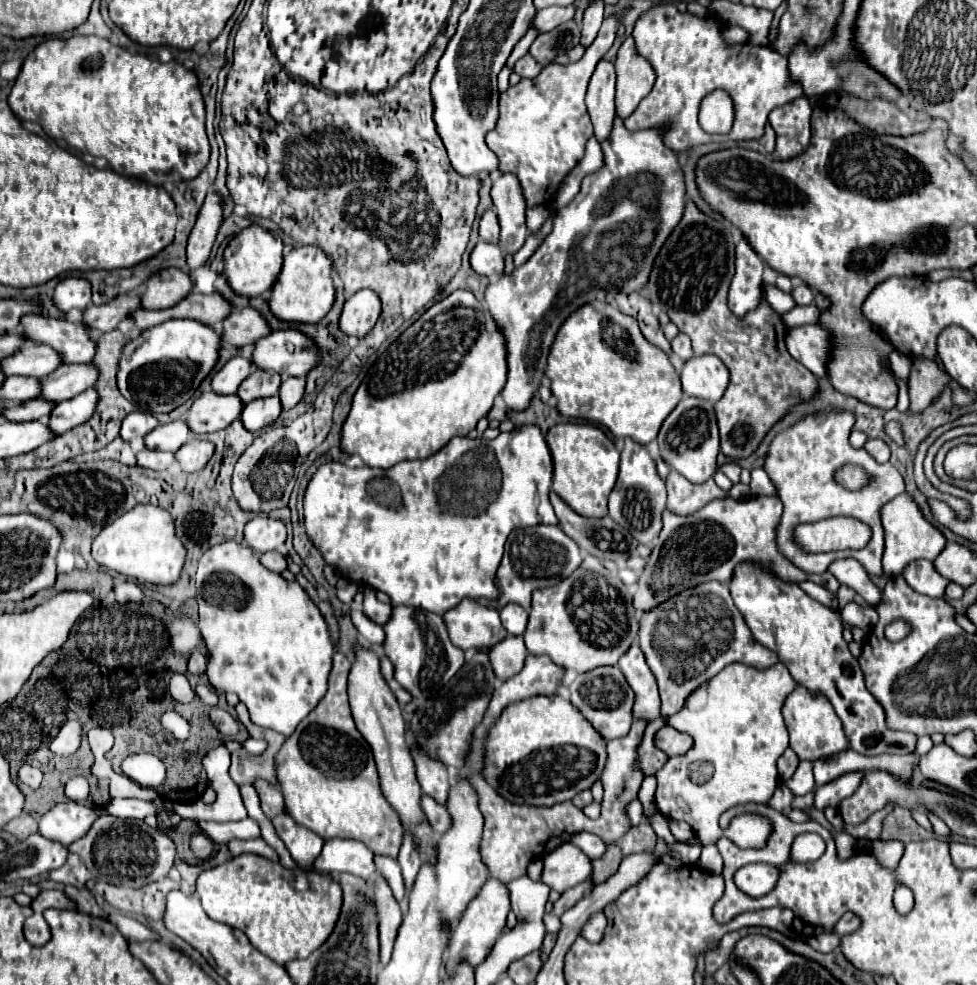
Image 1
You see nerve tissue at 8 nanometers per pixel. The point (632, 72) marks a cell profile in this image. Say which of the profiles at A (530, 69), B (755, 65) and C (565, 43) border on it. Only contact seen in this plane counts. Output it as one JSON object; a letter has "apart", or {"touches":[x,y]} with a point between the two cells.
{"A":"apart","B":{"touches":[652,68]},"C":"apart"}

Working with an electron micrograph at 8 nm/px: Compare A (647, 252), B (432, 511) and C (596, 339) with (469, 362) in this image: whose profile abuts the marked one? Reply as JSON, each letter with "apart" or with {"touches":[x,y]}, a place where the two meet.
{"A":{"touches":[505,341]},"B":{"touches":[414,459]},"C":"apart"}

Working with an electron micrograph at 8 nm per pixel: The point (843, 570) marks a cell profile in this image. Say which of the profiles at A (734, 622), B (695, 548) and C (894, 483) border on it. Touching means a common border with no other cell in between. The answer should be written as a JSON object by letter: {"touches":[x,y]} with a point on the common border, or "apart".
{"A":"apart","B":{"touches":[835,577]},"C":{"touches":[852,558]}}

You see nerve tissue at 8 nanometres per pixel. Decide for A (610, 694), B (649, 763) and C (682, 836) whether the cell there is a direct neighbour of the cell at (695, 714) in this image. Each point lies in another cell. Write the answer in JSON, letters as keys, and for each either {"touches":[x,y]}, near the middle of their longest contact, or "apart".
{"A":"apart","B":{"touches":[662,765]},"C":{"touches":[684,822]}}

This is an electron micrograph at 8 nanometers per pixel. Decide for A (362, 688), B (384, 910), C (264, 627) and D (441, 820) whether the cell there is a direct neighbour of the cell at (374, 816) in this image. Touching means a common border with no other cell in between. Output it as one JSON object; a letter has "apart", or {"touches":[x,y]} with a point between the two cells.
{"A":{"touches":[370,750]},"B":"apart","C":{"touches":[321,696]},"D":"apart"}

